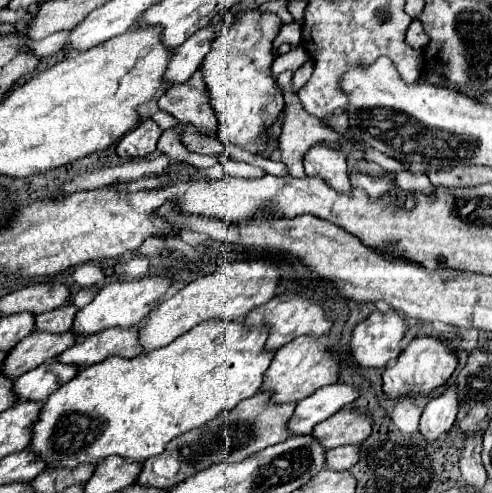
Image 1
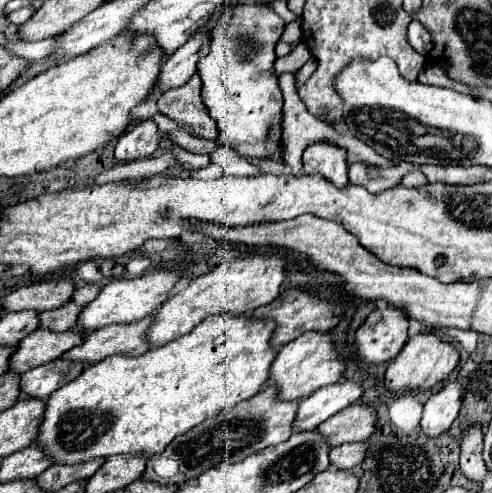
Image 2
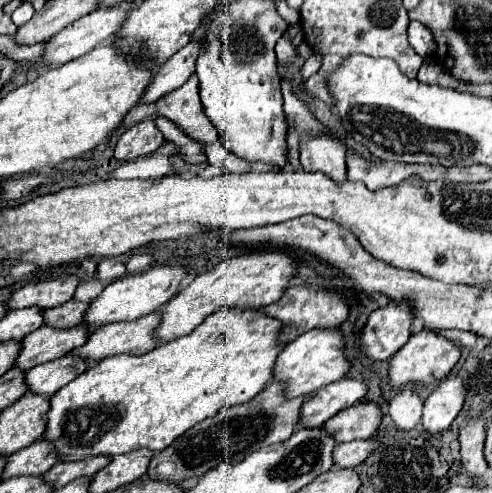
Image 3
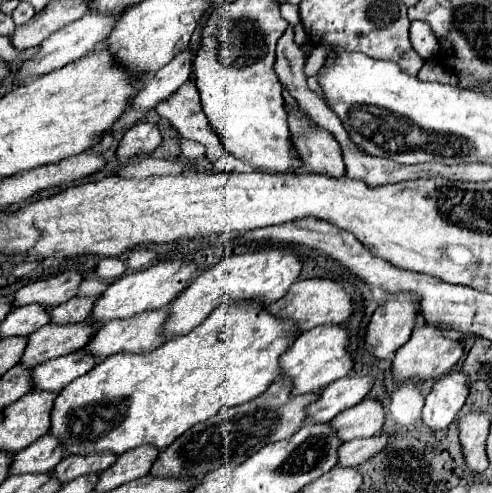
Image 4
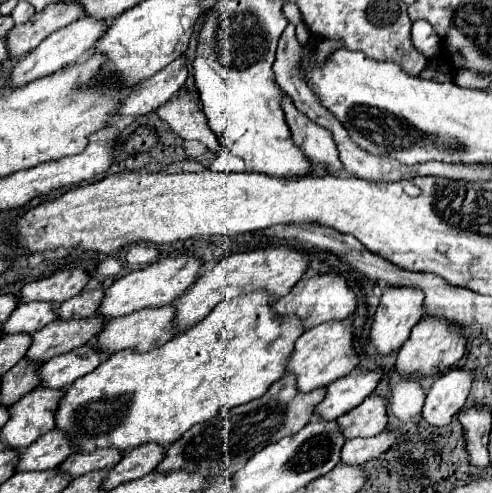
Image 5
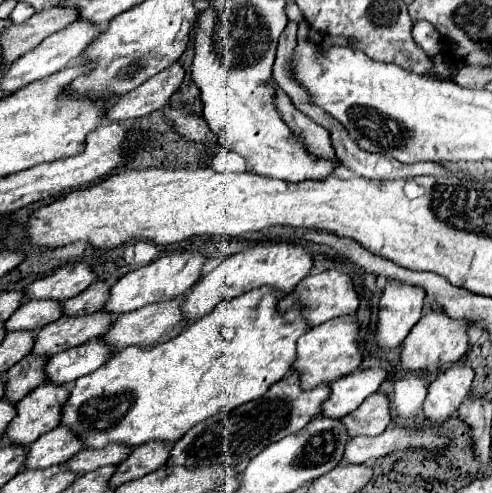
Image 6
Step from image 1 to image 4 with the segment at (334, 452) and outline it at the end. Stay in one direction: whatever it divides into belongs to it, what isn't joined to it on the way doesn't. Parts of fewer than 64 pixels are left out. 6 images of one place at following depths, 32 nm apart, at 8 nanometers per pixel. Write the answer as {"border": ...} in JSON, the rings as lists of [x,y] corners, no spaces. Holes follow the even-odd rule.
{"border":[[[372,436],[372,438],[360,438],[360,440],[350,440],[340,446],[338,452],[338,464],[340,466],[358,466],[366,462],[370,456],[380,452],[388,442],[388,436]]]}

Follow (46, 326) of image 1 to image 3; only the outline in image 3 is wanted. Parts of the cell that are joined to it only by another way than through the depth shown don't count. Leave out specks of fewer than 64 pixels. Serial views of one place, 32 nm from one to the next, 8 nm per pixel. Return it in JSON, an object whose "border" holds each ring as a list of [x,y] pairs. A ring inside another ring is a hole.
{"border":[[[70,300],[70,302],[62,304],[62,306],[44,310],[42,312],[44,314],[44,324],[46,326],[54,326],[58,330],[66,330],[68,326],[78,326],[86,308],[88,308],[88,302]]]}

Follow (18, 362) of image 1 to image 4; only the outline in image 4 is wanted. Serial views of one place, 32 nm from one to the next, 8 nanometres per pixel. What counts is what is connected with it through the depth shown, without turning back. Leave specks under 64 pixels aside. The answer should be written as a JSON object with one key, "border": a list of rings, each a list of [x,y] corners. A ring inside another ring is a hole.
{"border":[[[78,322],[78,324],[68,324],[68,326],[46,324],[44,328],[28,336],[28,344],[20,358],[20,364],[24,368],[34,368],[52,358],[80,350],[84,348],[84,344],[88,344],[94,332],[96,330],[92,328],[90,322]]]}

